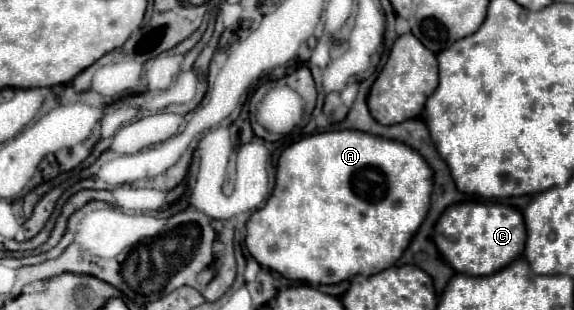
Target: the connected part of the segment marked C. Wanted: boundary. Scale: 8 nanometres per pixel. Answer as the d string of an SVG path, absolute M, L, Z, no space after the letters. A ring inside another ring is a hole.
M456 203L450 205L438 219L434 233L436 247L446 257L452 269L464 275L492 275L518 259L524 251L526 229L522 213L502 203ZM470 233L468 245L456 245L460 235Z

